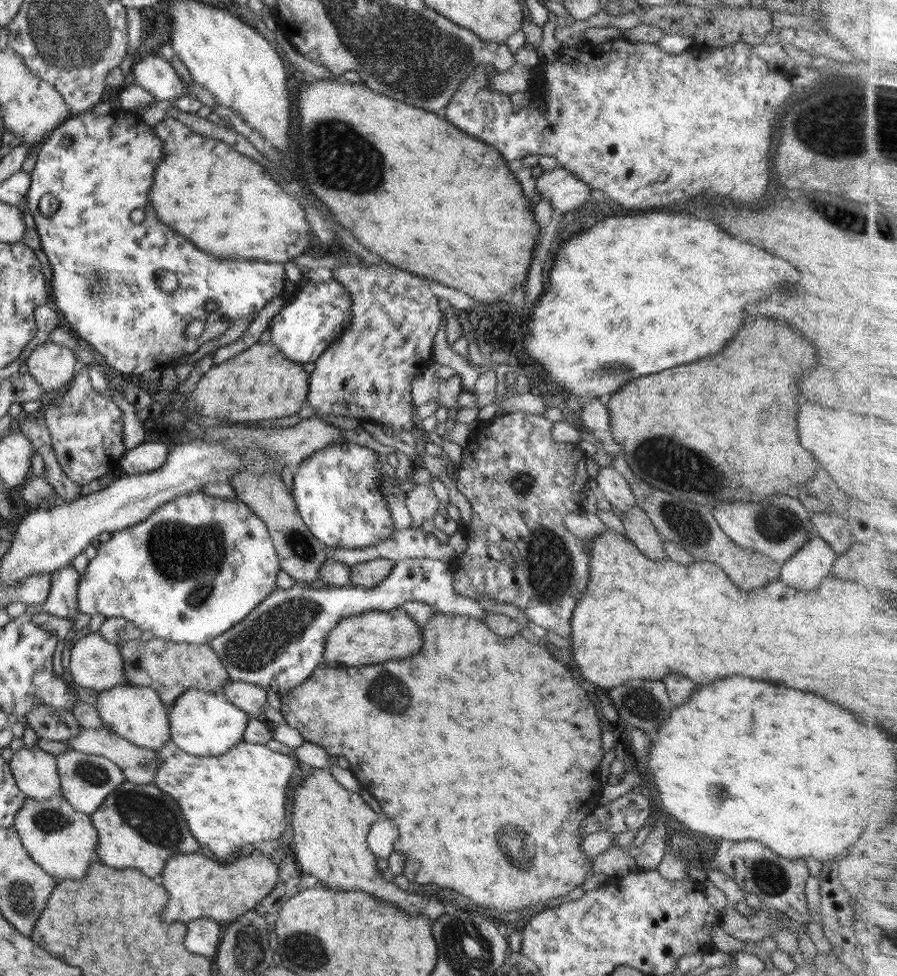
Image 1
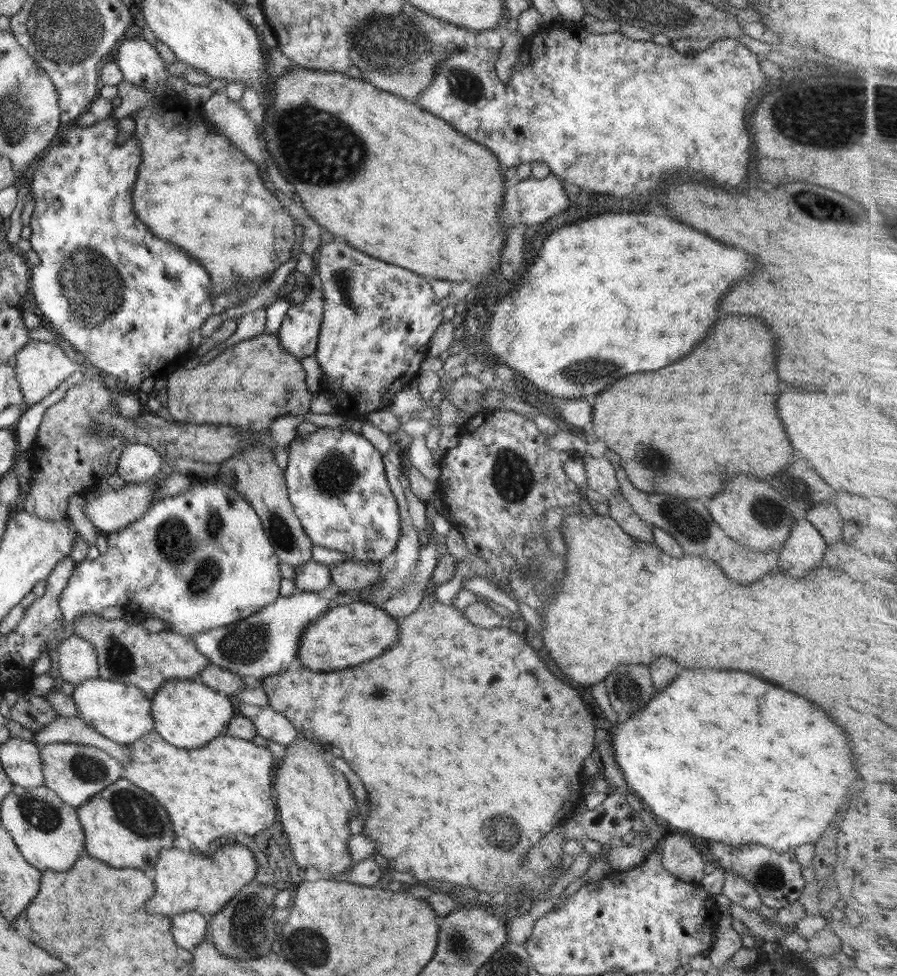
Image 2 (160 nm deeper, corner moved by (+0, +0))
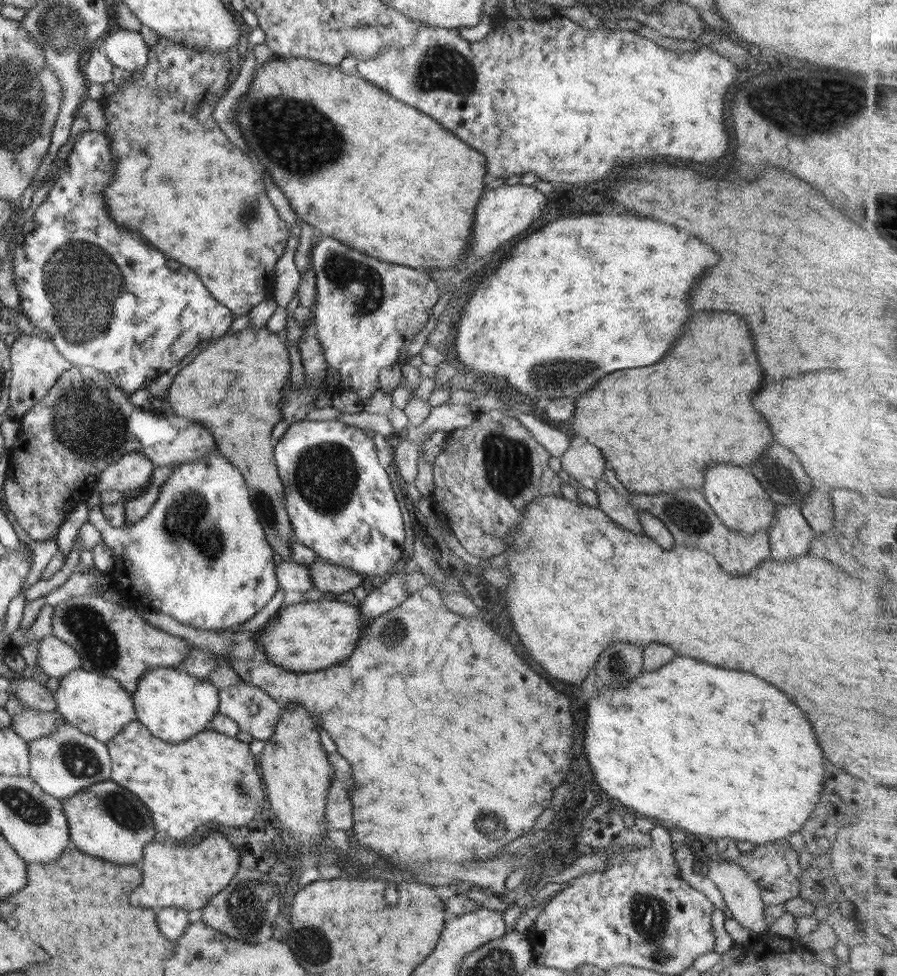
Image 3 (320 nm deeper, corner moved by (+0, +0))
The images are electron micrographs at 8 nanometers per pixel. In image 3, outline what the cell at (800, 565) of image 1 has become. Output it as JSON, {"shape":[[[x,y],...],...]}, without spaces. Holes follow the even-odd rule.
{"shape":[[[777,503],[775,509],[776,516],[768,528],[772,559],[788,562],[810,554],[810,544],[817,536],[801,513],[799,505]]]}

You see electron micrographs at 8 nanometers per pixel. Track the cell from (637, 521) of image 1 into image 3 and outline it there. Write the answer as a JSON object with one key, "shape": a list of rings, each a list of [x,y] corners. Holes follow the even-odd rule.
{"shape":[[[603,478],[597,480],[594,491],[598,497],[599,509],[603,510],[614,523],[635,534],[644,535],[637,513],[626,496],[616,493]]]}

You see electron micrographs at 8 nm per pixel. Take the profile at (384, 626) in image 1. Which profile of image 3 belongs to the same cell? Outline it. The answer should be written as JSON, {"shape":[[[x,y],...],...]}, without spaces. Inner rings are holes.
{"shape":[[[304,601],[280,609],[261,630],[259,644],[268,662],[294,672],[314,672],[346,662],[369,622],[349,602]]]}

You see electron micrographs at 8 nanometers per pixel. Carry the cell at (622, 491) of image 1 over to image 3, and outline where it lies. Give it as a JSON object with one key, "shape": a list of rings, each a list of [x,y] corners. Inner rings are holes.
{"shape":[[[592,444],[569,446],[560,457],[562,469],[584,488],[595,490],[598,479],[604,476],[604,458]]]}

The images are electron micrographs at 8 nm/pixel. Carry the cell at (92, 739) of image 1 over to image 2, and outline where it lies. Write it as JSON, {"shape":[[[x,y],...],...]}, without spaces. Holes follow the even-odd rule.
{"shape":[[[59,716],[34,732],[34,736],[39,746],[54,743],[92,745],[94,748],[107,752],[122,766],[126,766],[131,759],[129,758],[131,755],[129,745],[118,744],[102,736],[78,717]]]}

